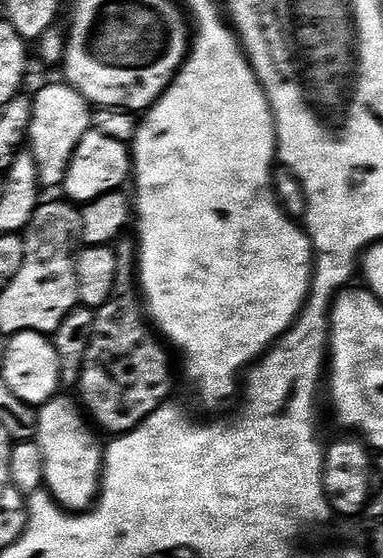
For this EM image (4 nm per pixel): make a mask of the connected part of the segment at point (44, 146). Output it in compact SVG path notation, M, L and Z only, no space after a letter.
M64 82L45 84L38 92L32 93L32 98L33 113L27 151L35 158L35 166L39 168L42 189L60 189L65 183L71 158L79 142L83 142L83 138L92 129L94 109L89 101L83 98L83 94L79 94L79 90L75 90L70 84Z

